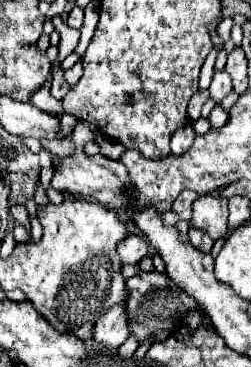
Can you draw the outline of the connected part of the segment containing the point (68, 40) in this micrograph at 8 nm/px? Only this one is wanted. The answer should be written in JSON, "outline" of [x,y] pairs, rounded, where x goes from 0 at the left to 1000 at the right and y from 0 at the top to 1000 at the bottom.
{"outline":[[[219,44],[203,60],[211,60],[211,71],[235,82],[235,93],[243,93],[235,142],[219,161],[223,172],[243,172],[267,153],[275,153],[275,142],[299,136],[307,114],[315,114],[315,82],[307,82],[307,76],[283,76],[283,71],[267,71],[267,65],[251,65],[235,44]]]}

